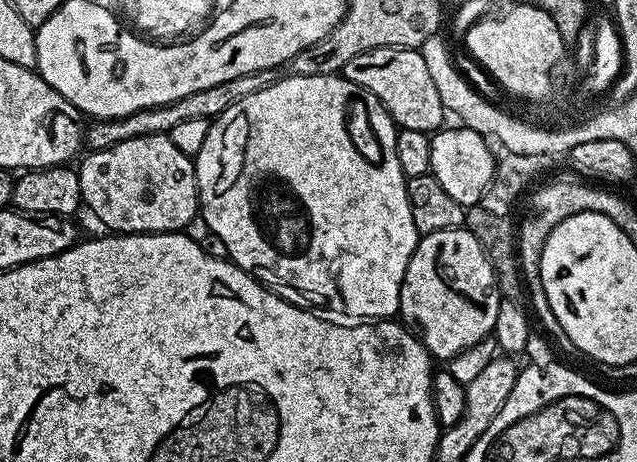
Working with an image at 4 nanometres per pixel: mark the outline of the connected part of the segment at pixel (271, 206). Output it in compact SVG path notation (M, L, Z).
M340 73L319 76L289 74L284 77L278 77L263 89L251 92L251 96L243 96L243 100L231 104L227 112L210 121L207 140L203 140L203 148L199 148L195 155L200 221L205 221L204 229L208 233L219 236L219 240L227 244L229 258L240 270L252 274L266 287L280 288L282 298L295 304L313 304L309 302L318 300L319 291L324 286L327 292L321 302L322 311L334 310L337 314L346 314L349 320L392 319L400 311L403 276L419 241L415 220L411 220L411 204L407 200L407 179L403 168L399 168L399 156L395 156L399 127L374 94L359 88Z

